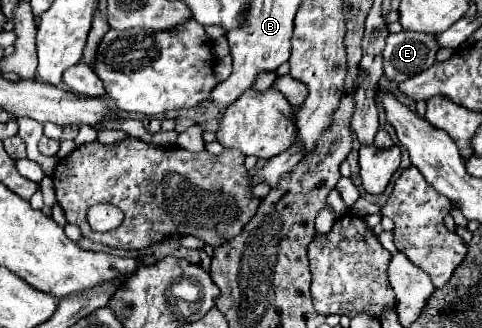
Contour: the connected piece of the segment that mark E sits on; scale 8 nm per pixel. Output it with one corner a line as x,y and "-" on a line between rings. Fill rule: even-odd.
400,31
386,37
386,47
382,51
384,77
388,81
402,83
420,71
434,65
440,45
434,35

